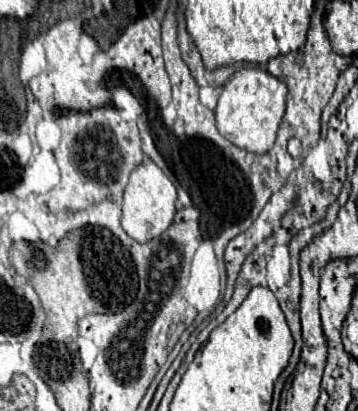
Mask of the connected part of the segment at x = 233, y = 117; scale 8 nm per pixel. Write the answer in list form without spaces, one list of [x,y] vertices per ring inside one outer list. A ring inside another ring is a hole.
[[[248,67],[232,75],[224,85],[218,107],[216,107],[216,127],[222,137],[232,141],[236,147],[250,153],[268,153],[276,141],[276,131],[286,111],[286,85],[264,69]]]

